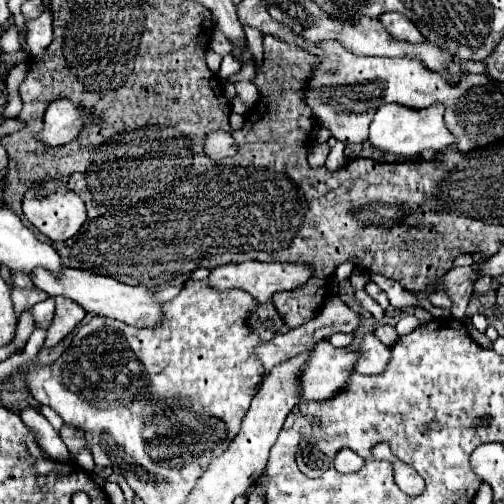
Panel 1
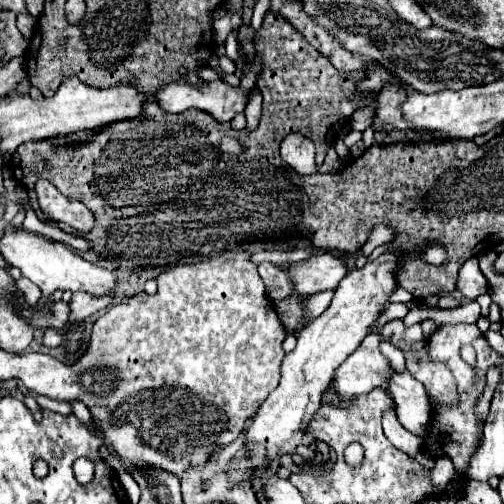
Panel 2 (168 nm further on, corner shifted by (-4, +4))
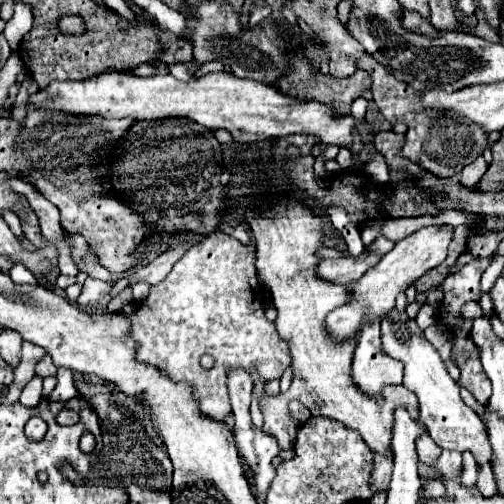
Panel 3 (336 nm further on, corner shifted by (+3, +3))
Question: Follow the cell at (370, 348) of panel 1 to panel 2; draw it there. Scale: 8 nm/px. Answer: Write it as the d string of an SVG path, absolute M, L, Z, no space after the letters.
M406 370L404 374L394 374L390 382L390 392L396 404L396 414L400 424L424 438L428 434L428 426L432 422L432 412L430 412L430 400L426 396L426 390L420 382L416 382L410 372Z

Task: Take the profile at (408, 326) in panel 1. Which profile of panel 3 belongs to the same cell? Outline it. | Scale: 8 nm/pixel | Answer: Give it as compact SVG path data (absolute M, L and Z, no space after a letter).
M393 309L385 321L381 321L381 345L385 353L393 359L403 361L403 385L413 391L419 399L419 419L427 425L427 431L431 439L441 447L441 449L451 449L451 451L465 451L469 449L475 455L475 461L481 465L479 479L477 479L477 489L483 497L493 497L497 493L491 465L489 465L489 439L487 439L487 429L479 415L467 407L459 395L459 385L451 379L447 373L447 367L439 355L439 351L425 341L421 329L415 325L413 319L407 317L407 313L399 313Z

